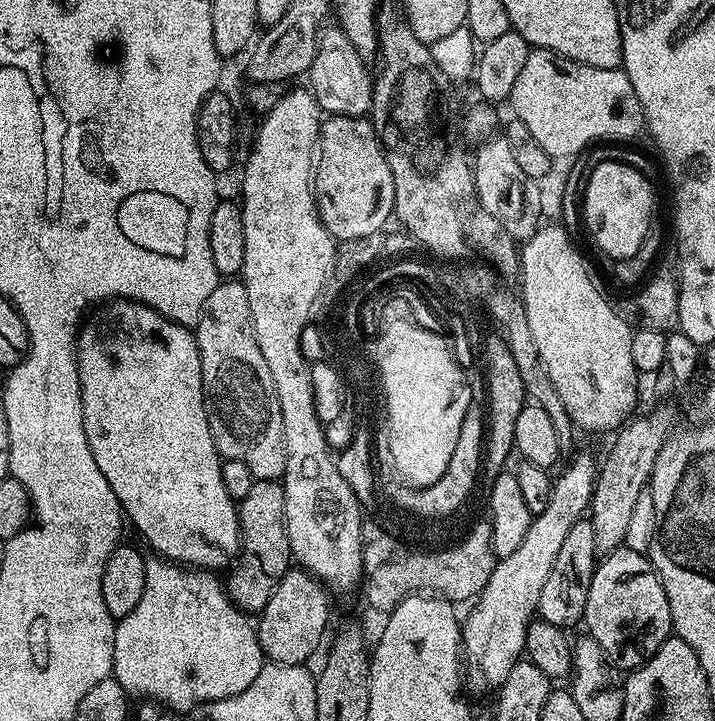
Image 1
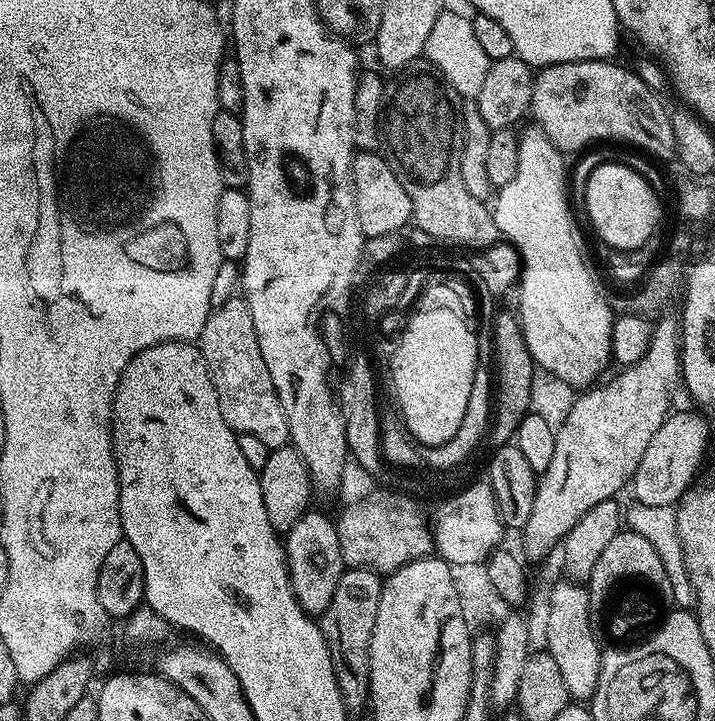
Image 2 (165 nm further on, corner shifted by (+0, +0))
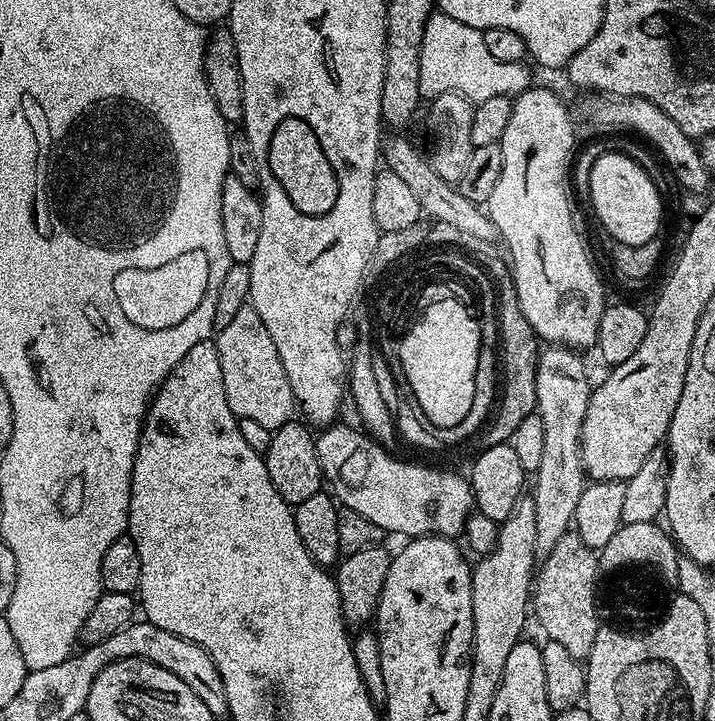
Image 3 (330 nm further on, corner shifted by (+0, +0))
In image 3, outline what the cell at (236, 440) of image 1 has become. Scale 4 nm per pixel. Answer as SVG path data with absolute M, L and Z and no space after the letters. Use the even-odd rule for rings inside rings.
M243 306L224 324L224 329L214 336L218 362L222 368L222 386L226 390L226 402L240 420L251 418L273 430L289 423L294 416L294 401L286 372L274 350L274 342L266 331L258 310Z

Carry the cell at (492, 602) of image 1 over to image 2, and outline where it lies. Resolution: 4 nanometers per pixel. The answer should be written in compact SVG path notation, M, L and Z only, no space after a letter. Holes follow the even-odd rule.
M663 320L653 327L650 350L646 350L644 357L637 364L620 370L609 384L601 383L599 386L589 387L580 394L585 396L577 395L572 401L566 420L556 428L554 459L544 472L539 473L534 510L530 510L530 519L522 529L525 557L528 555L536 562L543 561L552 548L563 541L574 522L578 522L578 518L582 518L582 514L590 510L590 506L598 506L598 502L619 497L619 492L629 487L633 474L638 470L638 462L642 462L642 454L646 454L646 446L650 446L650 438L669 415L668 399L672 396L672 387L679 385L682 380L682 332L677 321L675 324L672 320Z

